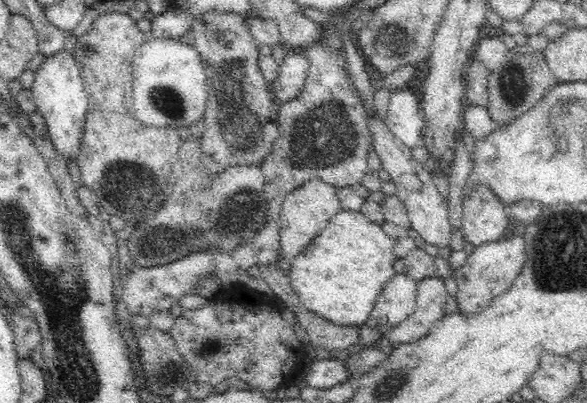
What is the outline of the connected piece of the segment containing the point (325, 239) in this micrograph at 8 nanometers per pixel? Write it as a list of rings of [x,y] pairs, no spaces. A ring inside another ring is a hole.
[[[342,209],[331,217],[322,230],[306,249],[288,262],[291,285],[309,312],[317,313],[333,324],[361,327],[369,321],[369,315],[386,281],[396,274],[393,270],[393,263],[396,260],[394,239],[387,236],[380,225],[369,221],[360,211],[354,210]]]

